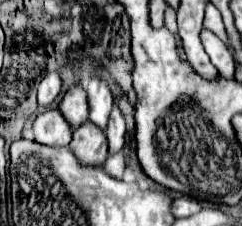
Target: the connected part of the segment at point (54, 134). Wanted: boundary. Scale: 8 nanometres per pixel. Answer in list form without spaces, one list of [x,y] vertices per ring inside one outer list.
[[[49,109],[35,119],[33,139],[41,145],[65,147],[71,141],[71,125],[57,109]]]

